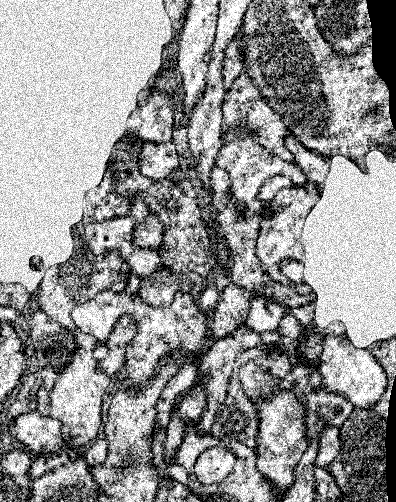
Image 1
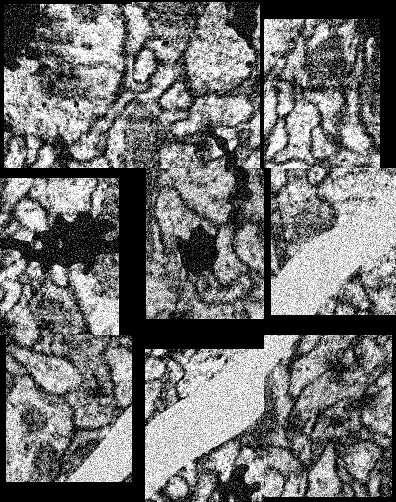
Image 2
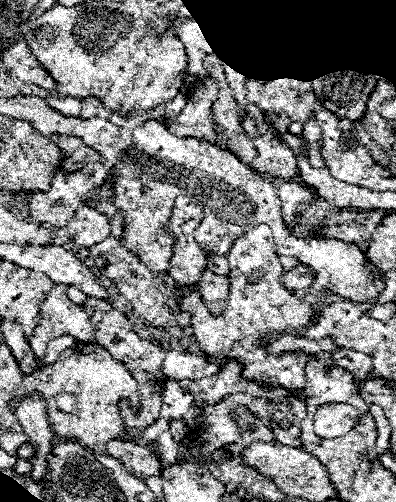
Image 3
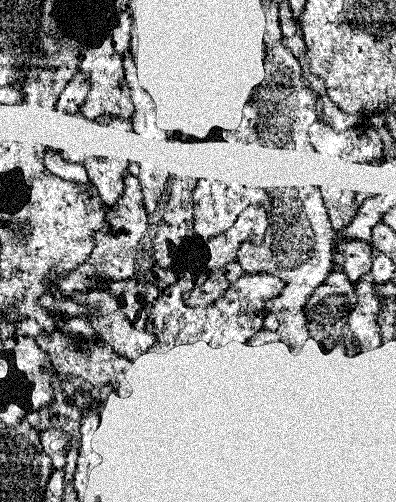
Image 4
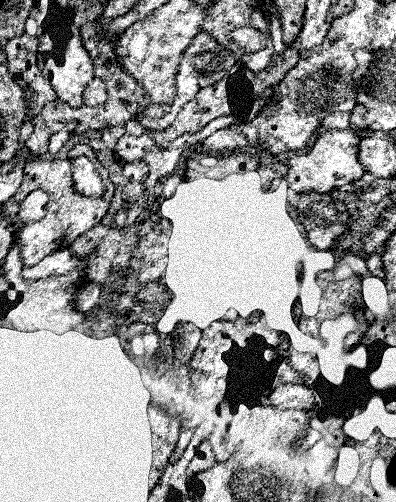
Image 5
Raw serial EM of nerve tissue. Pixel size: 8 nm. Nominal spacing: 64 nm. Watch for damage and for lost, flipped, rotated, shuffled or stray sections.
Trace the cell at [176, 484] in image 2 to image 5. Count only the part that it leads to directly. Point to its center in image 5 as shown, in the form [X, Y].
[335, 120]

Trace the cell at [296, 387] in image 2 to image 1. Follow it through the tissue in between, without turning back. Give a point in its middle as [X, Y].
[217, 363]

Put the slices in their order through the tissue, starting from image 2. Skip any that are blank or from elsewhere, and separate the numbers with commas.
2, 4, 3, 1, 5

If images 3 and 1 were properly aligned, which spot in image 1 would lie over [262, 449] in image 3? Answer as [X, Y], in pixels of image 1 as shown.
[273, 415]

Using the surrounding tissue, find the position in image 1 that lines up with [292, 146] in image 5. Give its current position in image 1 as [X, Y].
[115, 395]

